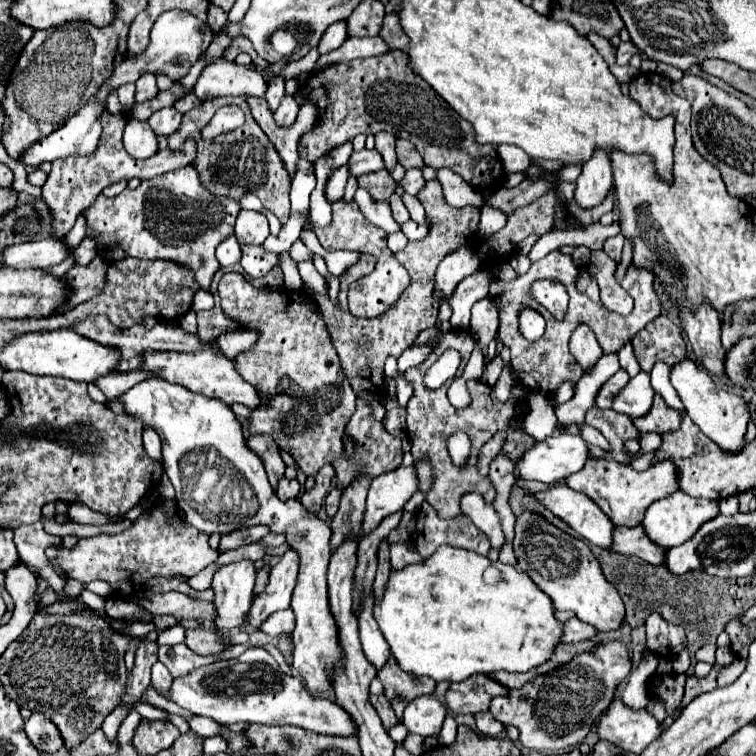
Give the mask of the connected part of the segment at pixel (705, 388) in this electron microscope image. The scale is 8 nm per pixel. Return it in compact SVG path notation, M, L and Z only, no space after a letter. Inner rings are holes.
M689 356L683 358L679 364L671 366L671 384L681 396L685 412L691 416L691 420L701 428L705 436L709 436L713 442L717 442L723 450L729 450L729 452L739 452L743 448L743 436L749 422L749 410L747 410L747 402L741 396L715 386L707 370L701 368Z

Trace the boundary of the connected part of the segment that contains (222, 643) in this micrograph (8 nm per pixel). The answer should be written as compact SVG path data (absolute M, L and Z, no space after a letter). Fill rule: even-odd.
M185 630L185 644L195 654L201 654L201 656L215 656L233 646L226 639L220 639L213 632L205 632L205 630Z

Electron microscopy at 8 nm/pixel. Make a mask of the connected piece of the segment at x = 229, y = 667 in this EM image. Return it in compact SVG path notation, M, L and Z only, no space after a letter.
M251 648L237 660L219 660L201 666L183 678L174 679L169 698L181 708L187 708L197 716L213 718L225 726L237 722L259 722L267 726L299 726L329 736L355 734L355 724L341 706L327 698L313 698L299 678L285 674L273 656L261 648Z

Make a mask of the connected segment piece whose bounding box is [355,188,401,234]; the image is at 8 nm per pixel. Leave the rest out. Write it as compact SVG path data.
M357 188L355 202L359 204L359 208L363 208L363 214L369 220L373 220L373 224L377 224L379 228L383 228L387 234L393 234L393 232L401 230L401 224L393 218L391 204L387 200L373 202L371 196L369 196L369 192L365 188Z

